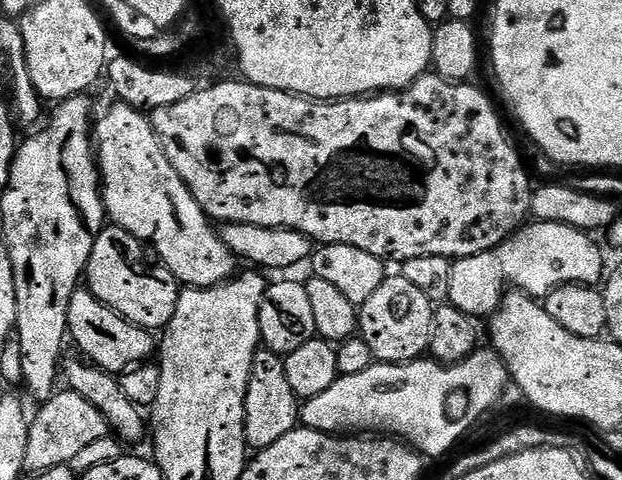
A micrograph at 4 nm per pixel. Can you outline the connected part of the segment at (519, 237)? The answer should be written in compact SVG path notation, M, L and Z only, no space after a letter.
M530 220L502 245L453 261L448 304L469 317L485 319L496 313L508 289L541 299L560 285L596 286L606 272L605 261L600 247L589 237L592 236L586 230L570 225Z

